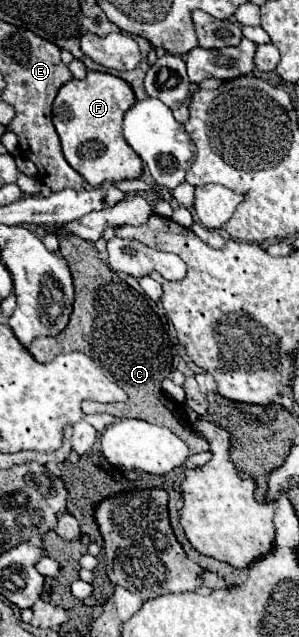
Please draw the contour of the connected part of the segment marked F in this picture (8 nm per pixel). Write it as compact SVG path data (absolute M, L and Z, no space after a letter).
M89 71L85 79L71 79L59 89L53 103L53 125L67 163L81 173L89 185L97 187L107 181L115 183L141 177L143 161L121 133L123 115L133 103L135 95L129 83L103 71Z

